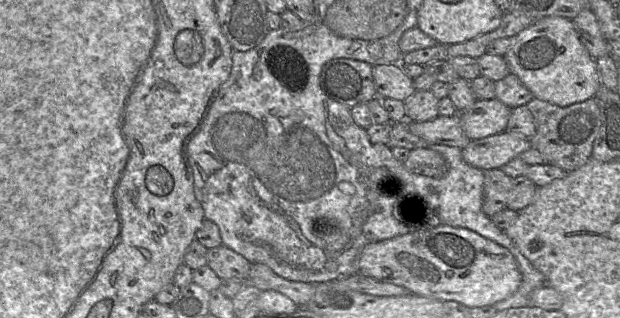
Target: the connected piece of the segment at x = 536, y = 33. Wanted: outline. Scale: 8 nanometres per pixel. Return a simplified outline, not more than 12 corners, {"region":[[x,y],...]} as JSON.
{"region":[[544,17],[503,56],[534,98],[567,107],[602,85],[572,20]]}

